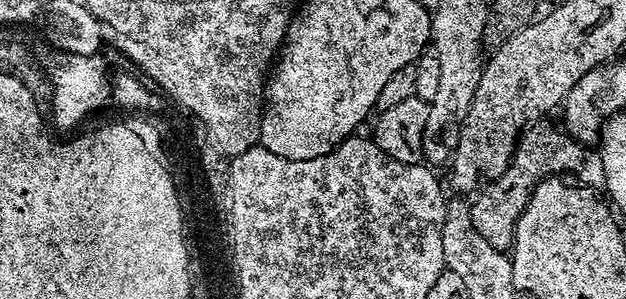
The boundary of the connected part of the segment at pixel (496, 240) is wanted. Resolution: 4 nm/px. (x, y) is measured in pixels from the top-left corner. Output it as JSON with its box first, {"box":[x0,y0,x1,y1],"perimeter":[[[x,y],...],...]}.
{"box":[471,120,606,252],"perimeter":[[[541,120],[535,123],[534,128],[521,134],[506,172],[491,179],[475,195],[477,198],[471,199],[474,228],[478,228],[478,232],[494,248],[505,252],[511,251],[512,243],[516,241],[516,225],[526,204],[532,199],[537,184],[553,176],[571,176],[579,185],[588,186],[600,192],[604,190],[606,168],[602,168],[602,156],[599,149],[579,142],[563,129],[555,130],[548,120]]]}

